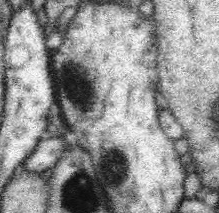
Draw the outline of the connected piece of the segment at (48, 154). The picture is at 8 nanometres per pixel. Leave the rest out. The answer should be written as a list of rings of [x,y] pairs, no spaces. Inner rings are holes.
[[[73,131],[66,134],[63,140],[53,140],[48,136],[43,136],[35,145],[33,152],[25,157],[22,162],[21,169],[29,176],[40,176],[43,172],[51,170],[56,163],[57,157],[60,155],[62,146],[67,142],[75,143],[75,135]]]

